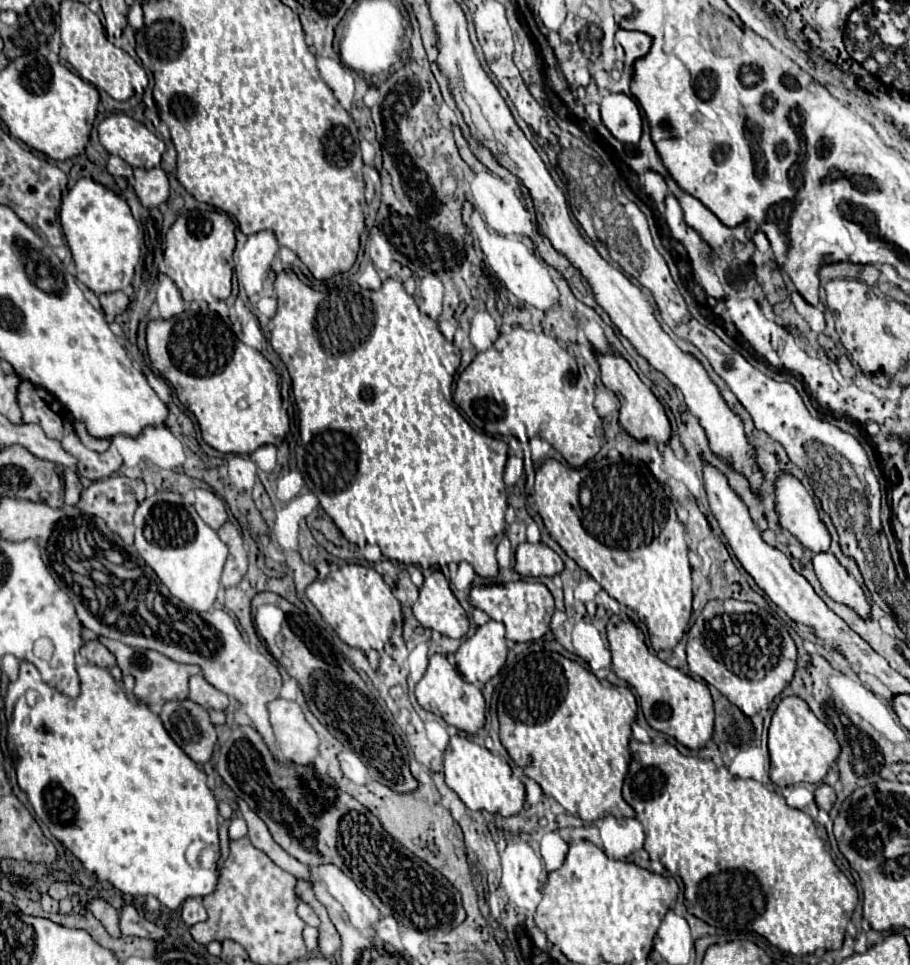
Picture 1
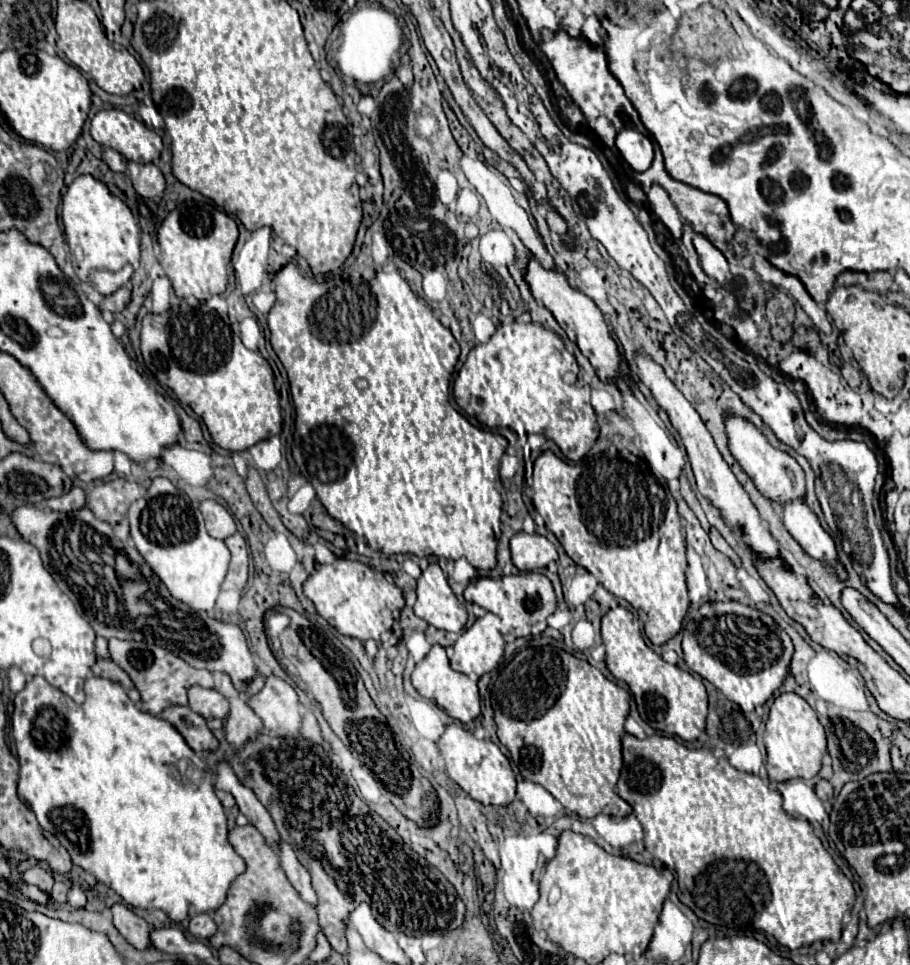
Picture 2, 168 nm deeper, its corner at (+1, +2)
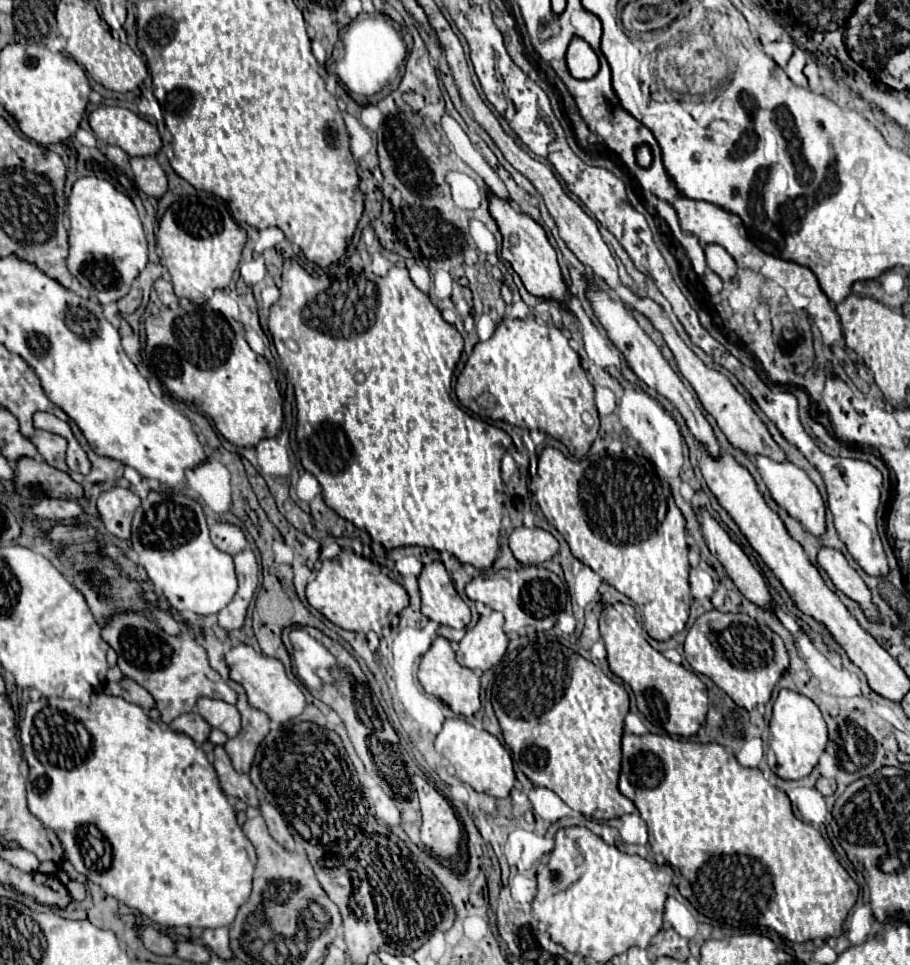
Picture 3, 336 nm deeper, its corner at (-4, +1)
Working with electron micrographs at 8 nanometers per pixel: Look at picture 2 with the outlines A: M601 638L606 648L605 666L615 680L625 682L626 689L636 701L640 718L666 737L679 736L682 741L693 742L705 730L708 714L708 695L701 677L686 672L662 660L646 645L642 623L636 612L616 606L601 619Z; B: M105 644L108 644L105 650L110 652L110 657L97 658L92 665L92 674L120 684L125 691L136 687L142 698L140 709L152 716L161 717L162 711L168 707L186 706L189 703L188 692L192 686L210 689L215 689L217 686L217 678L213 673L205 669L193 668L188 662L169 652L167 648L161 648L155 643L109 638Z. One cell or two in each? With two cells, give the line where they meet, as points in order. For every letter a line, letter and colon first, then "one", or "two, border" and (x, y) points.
A: one
B: two, border (108, 659), (111, 659), (135, 686)

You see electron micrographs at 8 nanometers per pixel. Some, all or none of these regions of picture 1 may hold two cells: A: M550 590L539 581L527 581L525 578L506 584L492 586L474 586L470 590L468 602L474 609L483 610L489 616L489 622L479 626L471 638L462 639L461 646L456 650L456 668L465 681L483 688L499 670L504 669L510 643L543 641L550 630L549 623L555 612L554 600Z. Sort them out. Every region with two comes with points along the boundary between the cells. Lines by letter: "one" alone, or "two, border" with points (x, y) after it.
A: two, border (490, 620), (494, 619), (503, 624), (505, 637), (509, 643)

